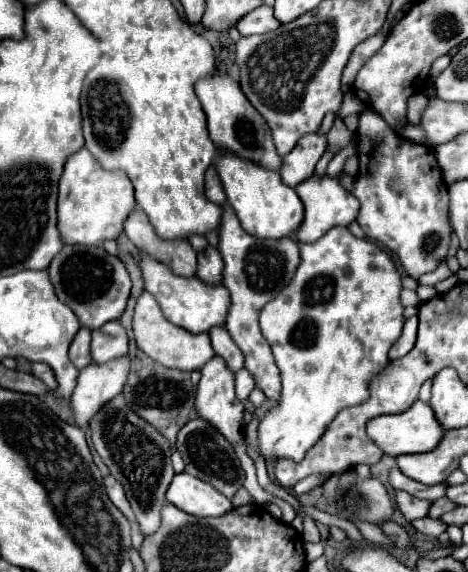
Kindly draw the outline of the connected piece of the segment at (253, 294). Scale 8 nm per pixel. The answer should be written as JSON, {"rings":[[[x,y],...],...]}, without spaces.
{"rings":[[[223,205],[223,219],[219,225],[219,245],[217,245],[221,257],[223,257],[223,285],[231,293],[231,307],[225,319],[225,327],[231,333],[233,341],[239,345],[239,349],[245,355],[245,367],[253,373],[257,379],[257,387],[265,391],[265,395],[273,401],[279,397],[279,369],[273,361],[273,353],[267,345],[267,341],[261,335],[259,329],[259,313],[277,293],[287,285],[289,279],[293,279],[293,273],[297,271],[297,265],[301,261],[299,249],[295,239],[285,237],[281,241],[257,241],[257,237],[245,233],[241,229],[241,223],[237,221],[237,215],[233,213],[231,205]]]}

